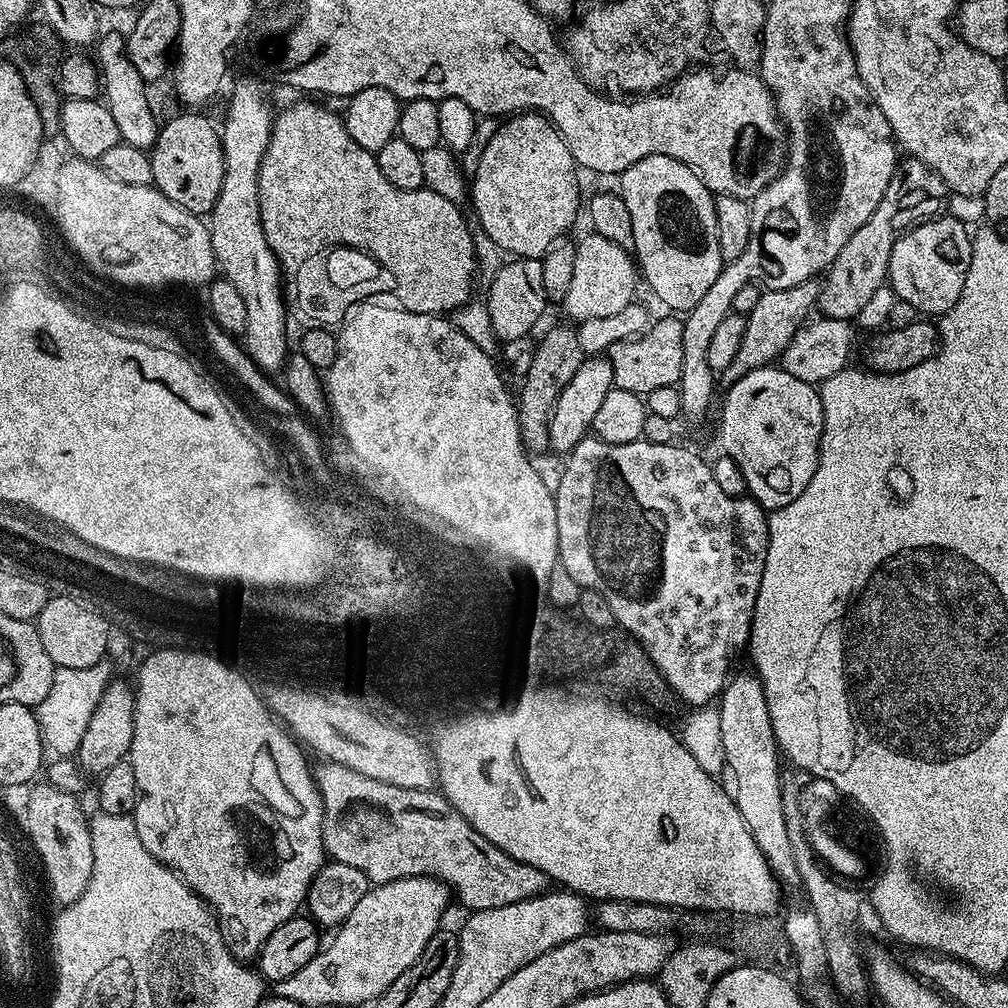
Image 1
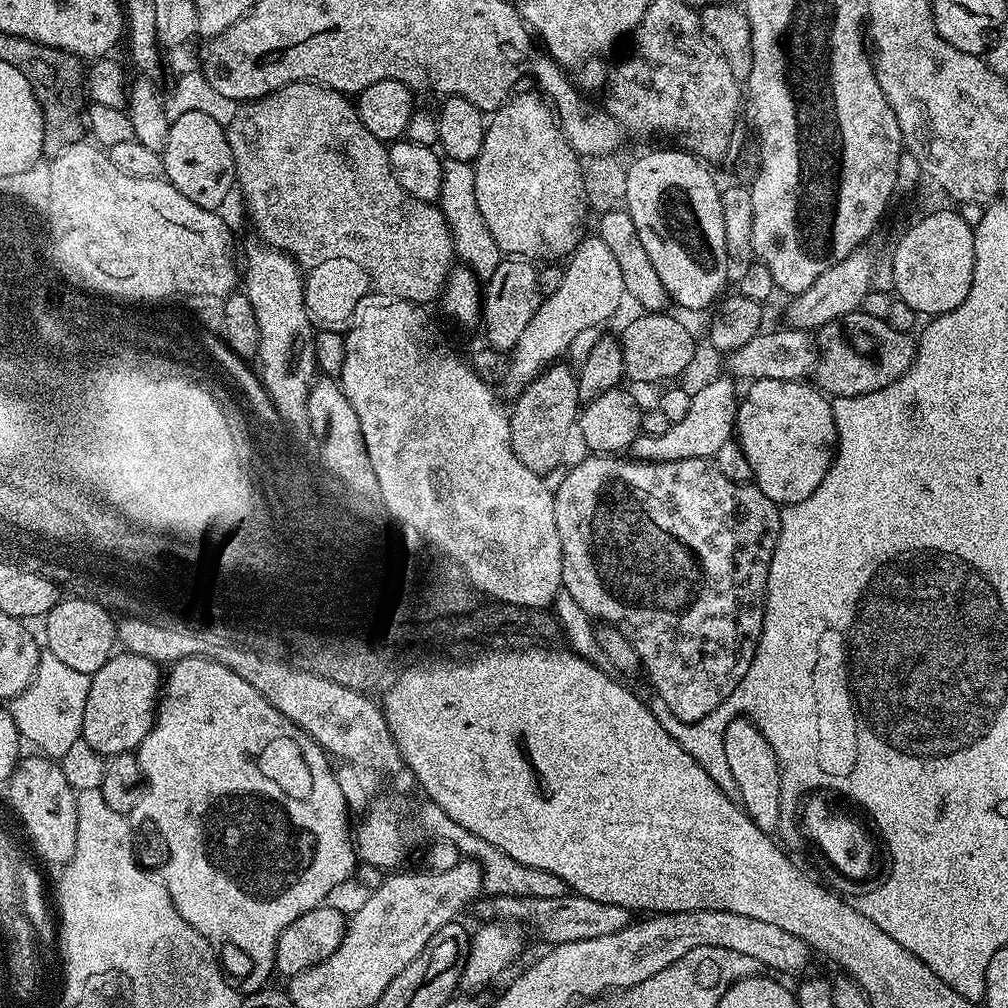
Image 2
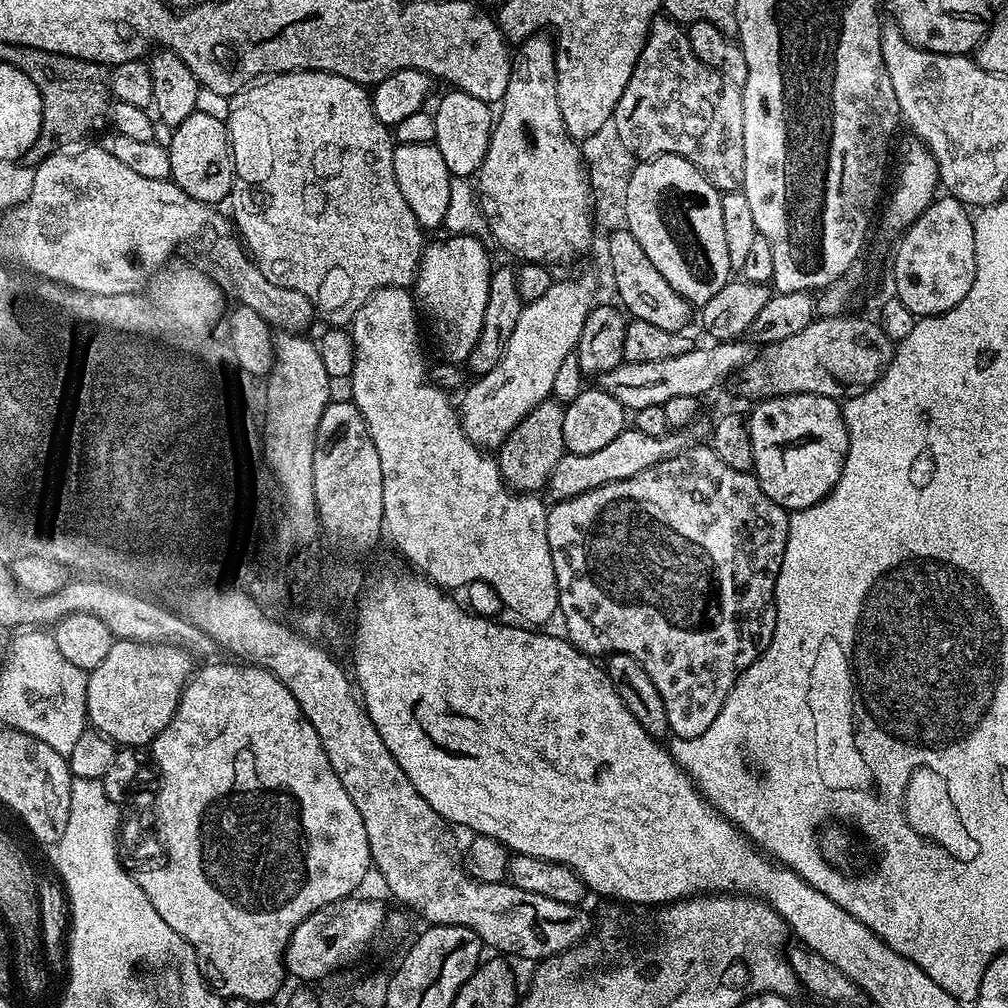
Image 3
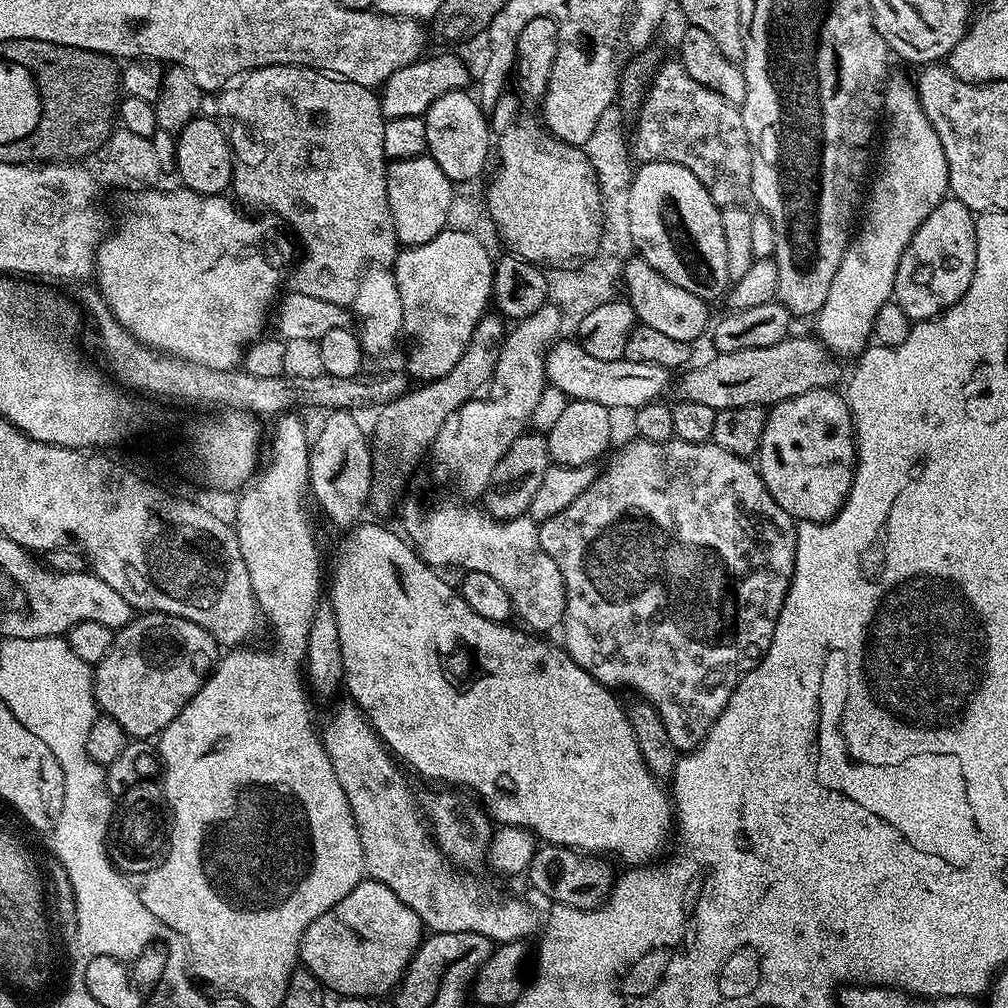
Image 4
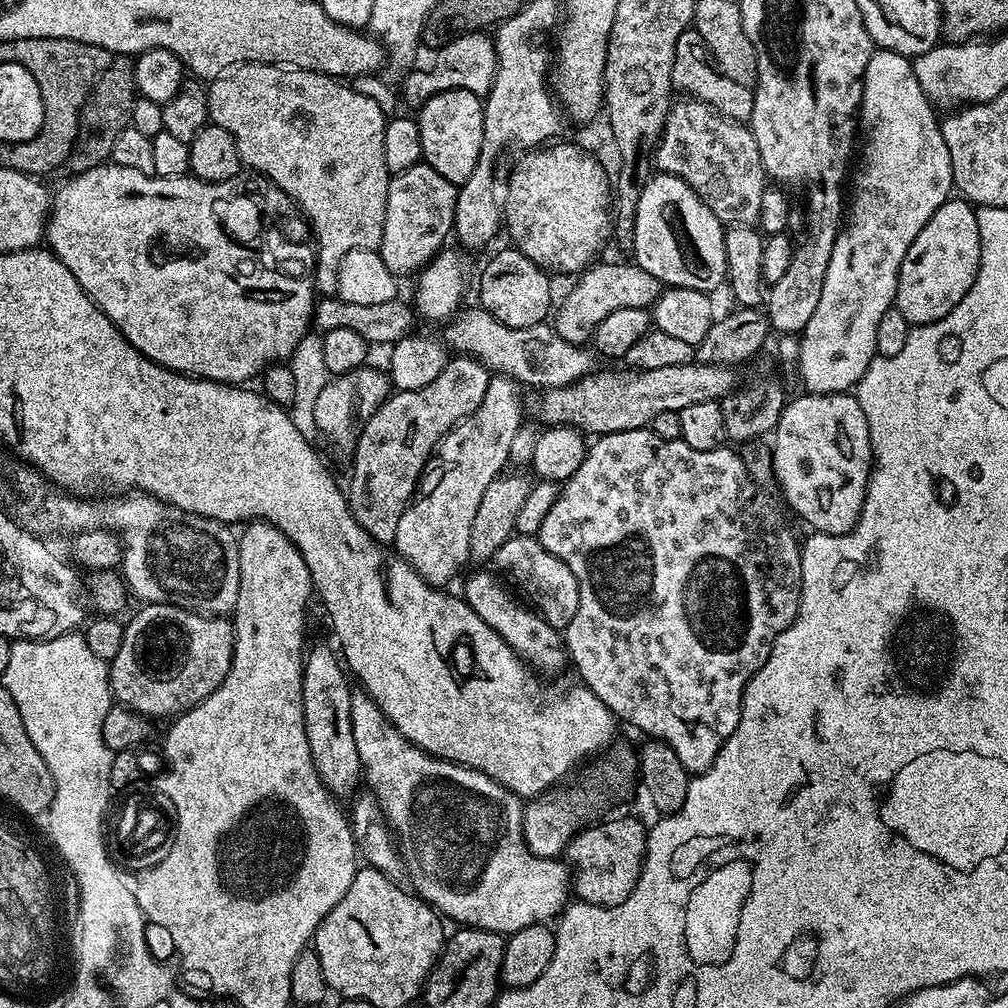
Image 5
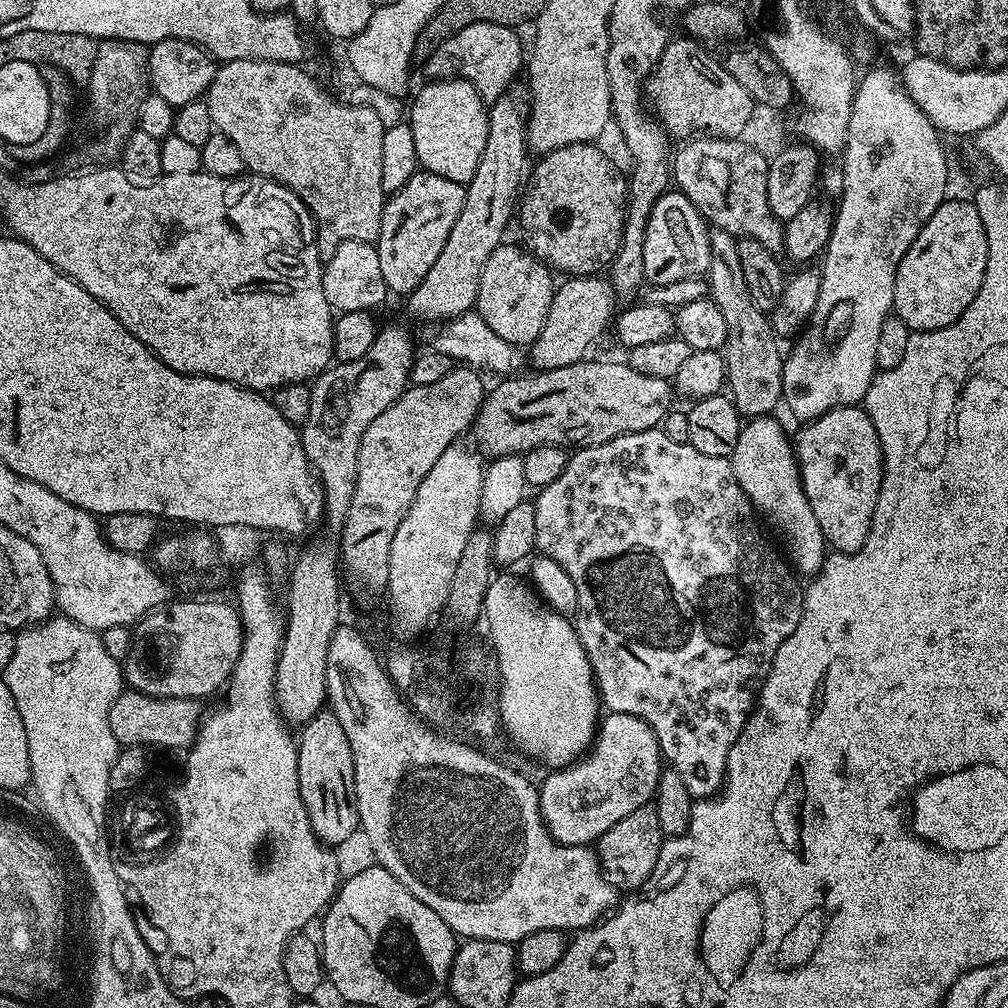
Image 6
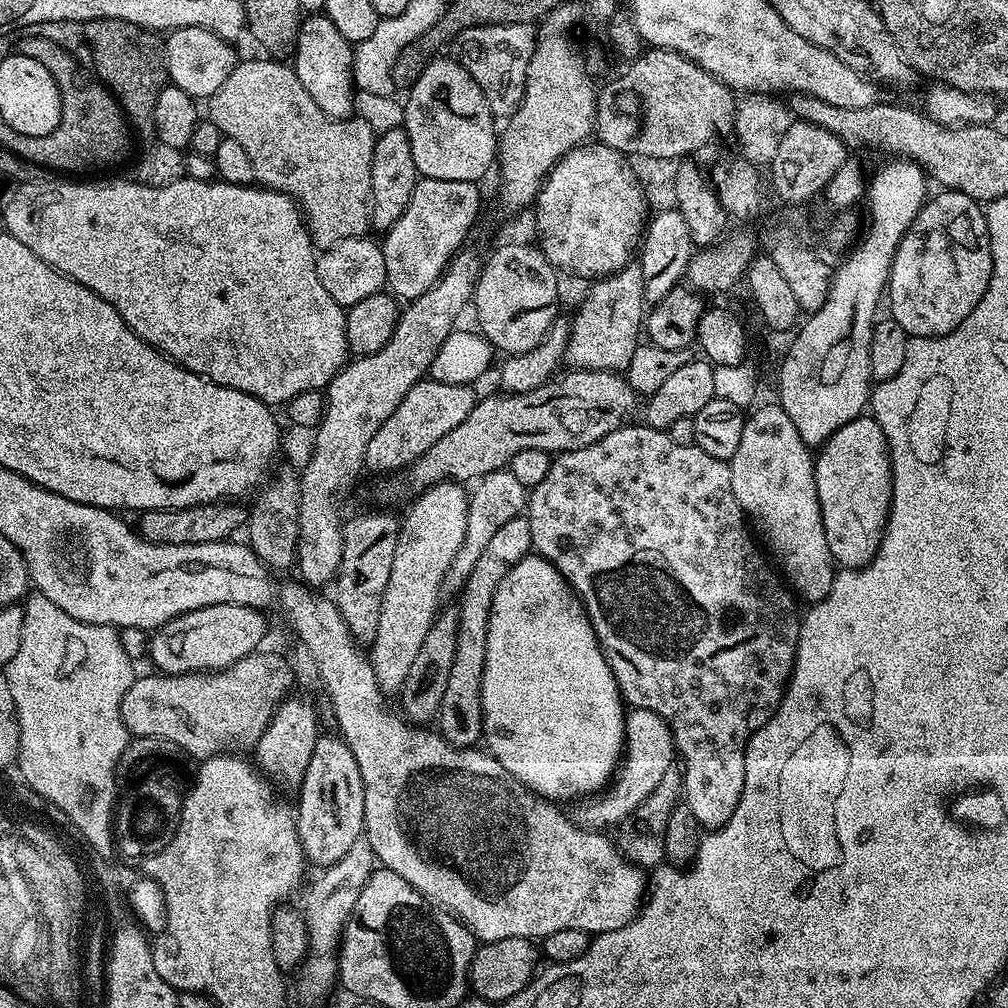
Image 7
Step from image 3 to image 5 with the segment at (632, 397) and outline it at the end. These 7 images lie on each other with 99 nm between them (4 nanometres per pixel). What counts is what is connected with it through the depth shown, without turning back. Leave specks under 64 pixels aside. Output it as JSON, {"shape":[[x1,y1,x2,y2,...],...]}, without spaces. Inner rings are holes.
{"shape":[[483,306,468,308,465,312,457,311,455,315,447,321,444,336,442,340,453,353,462,356,475,356,477,360,482,361,489,373,502,376,511,376,518,384,543,390,545,388,565,388,568,384,575,384,582,377,589,375,593,371,592,356,593,353,587,347,566,342,557,334,555,327,551,323,535,324,534,326,522,326,521,328,511,328,498,318,494,318,486,311]]}

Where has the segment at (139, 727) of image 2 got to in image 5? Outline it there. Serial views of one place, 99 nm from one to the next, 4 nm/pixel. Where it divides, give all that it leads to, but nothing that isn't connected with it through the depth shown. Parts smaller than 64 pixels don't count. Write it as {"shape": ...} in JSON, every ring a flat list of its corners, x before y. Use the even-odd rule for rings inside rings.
{"shape":[[144,604,133,614,132,621,124,624,122,644,108,666,108,686,112,690,113,701,145,718,175,718,195,704,201,704,211,692,218,690,232,665,235,641,231,619,202,616,199,612,187,612,185,608,173,604]]}

